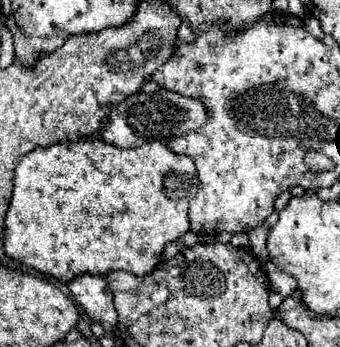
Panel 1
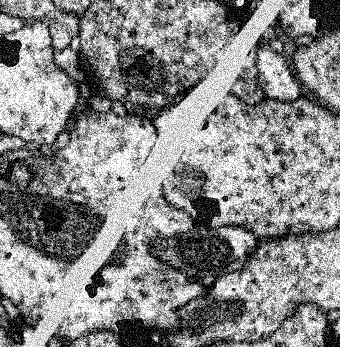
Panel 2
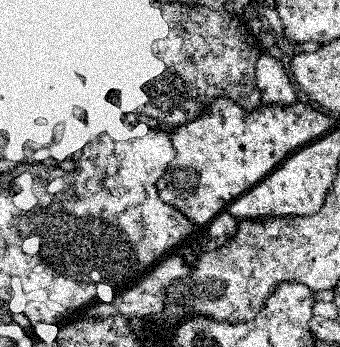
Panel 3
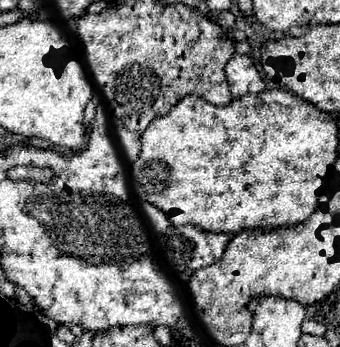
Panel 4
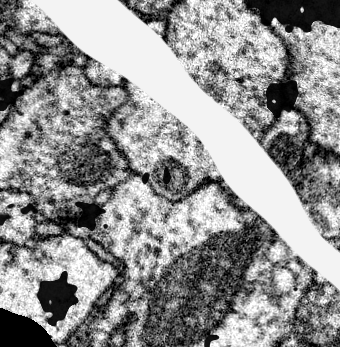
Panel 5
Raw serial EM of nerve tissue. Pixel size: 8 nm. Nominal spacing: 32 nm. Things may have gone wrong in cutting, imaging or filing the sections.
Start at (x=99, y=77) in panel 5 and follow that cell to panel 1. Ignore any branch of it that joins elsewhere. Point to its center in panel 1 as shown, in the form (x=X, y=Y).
(x=95, y=297)

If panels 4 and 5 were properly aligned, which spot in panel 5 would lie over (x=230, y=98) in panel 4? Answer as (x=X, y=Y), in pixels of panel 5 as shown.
(x=122, y=88)

